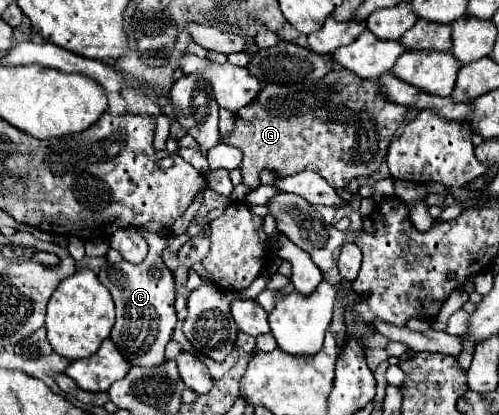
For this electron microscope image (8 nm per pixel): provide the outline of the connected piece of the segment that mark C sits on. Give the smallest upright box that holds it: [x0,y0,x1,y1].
[98,235,178,367]

